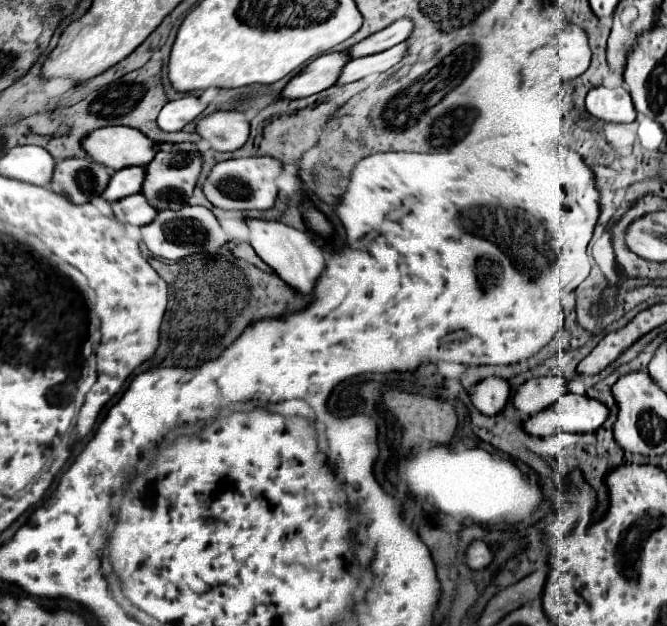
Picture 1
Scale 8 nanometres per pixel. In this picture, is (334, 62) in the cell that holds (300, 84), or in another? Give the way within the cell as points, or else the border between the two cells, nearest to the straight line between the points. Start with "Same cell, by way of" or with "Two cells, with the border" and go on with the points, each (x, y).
Same cell, by way of (317, 71)

